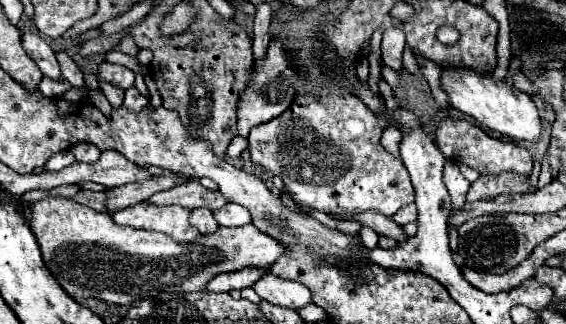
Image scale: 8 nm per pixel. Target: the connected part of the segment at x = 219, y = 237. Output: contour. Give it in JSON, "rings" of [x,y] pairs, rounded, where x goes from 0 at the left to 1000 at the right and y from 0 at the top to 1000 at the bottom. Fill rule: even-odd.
{"rings":[[[80,605],[76,617],[58,623],[51,698],[69,747],[80,821],[122,914],[171,920],[200,944],[231,944],[239,932],[274,920],[284,901],[362,895],[362,877],[390,840],[415,840],[429,827],[458,827],[475,840],[479,821],[504,784],[504,759],[496,747],[486,747],[486,735],[465,722],[443,691],[426,704],[383,704],[383,716],[352,728],[341,747],[313,747],[295,722],[207,698],[193,660],[171,654],[111,605]]]}

